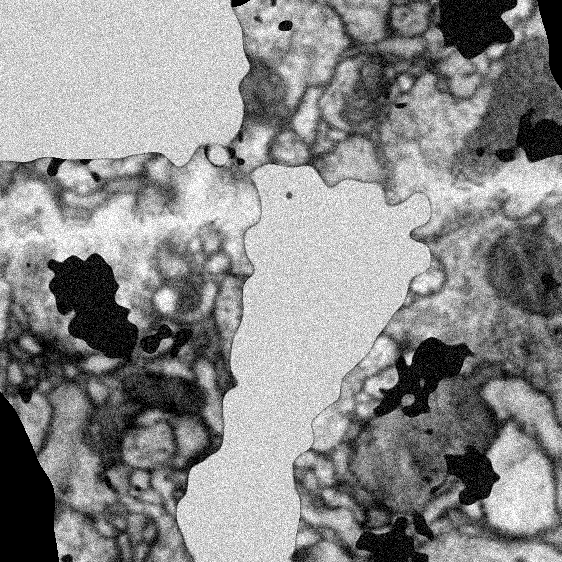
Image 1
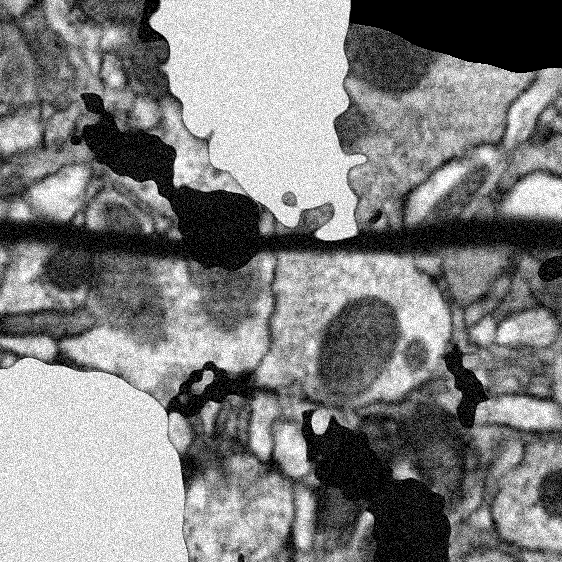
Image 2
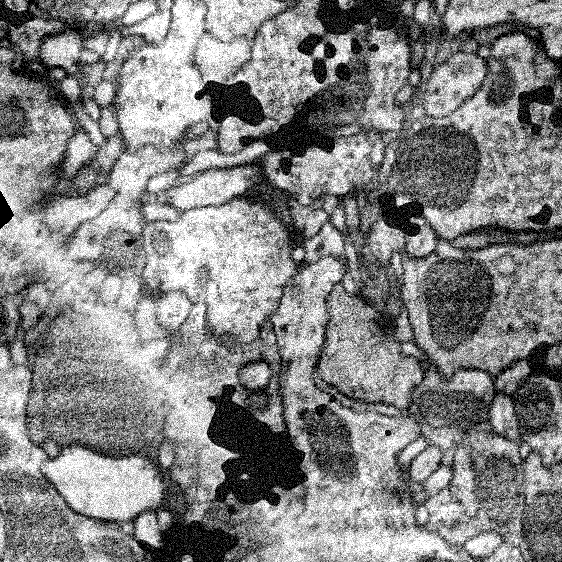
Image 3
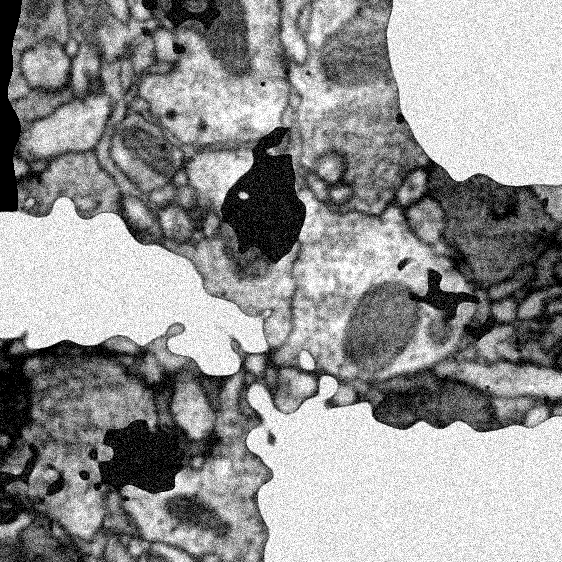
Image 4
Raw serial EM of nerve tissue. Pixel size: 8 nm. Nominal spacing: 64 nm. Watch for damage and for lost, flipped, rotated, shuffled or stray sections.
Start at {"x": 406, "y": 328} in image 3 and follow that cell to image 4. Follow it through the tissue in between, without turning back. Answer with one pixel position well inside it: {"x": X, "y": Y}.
{"x": 144, "y": 154}

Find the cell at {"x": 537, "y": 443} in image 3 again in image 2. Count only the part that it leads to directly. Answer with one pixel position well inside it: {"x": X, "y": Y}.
{"x": 23, "y": 129}

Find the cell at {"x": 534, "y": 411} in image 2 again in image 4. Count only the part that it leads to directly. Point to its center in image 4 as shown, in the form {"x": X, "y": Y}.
{"x": 504, "y": 379}

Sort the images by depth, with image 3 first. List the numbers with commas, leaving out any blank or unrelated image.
3, 1, 4, 2

